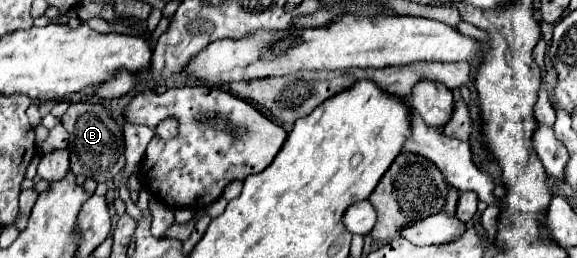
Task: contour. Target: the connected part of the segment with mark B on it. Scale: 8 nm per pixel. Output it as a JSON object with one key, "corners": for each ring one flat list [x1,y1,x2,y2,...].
{"corners":[[74,103,64,113,60,123,70,135,68,151,70,171,74,175,84,175,86,179,94,179,96,183,106,183,124,169,124,135,102,103]]}

